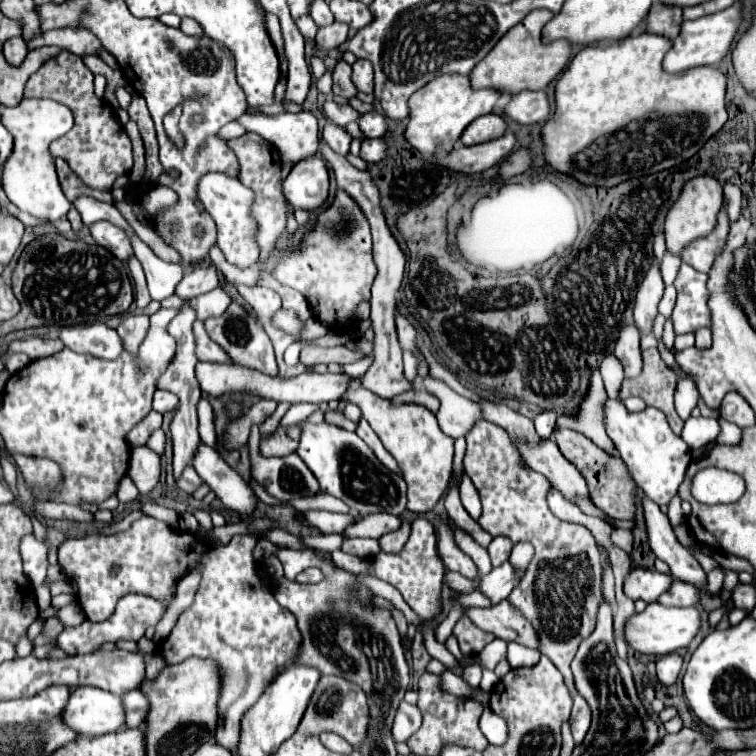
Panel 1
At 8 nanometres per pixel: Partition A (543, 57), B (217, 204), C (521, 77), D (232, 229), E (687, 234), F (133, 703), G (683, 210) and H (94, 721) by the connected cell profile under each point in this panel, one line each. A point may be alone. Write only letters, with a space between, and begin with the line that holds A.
A C
B D
E G
F
H

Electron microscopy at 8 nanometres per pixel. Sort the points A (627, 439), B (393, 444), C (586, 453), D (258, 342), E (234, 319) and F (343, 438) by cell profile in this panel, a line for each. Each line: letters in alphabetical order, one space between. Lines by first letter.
A
B
C
D E
F

